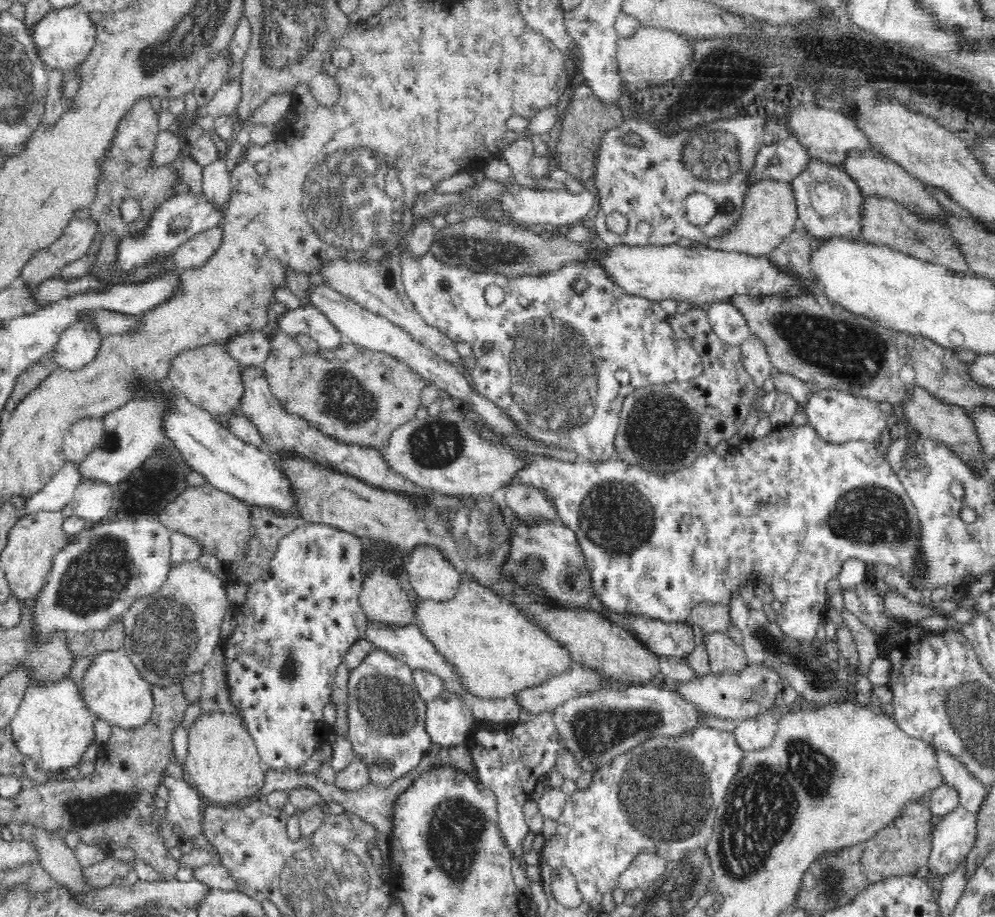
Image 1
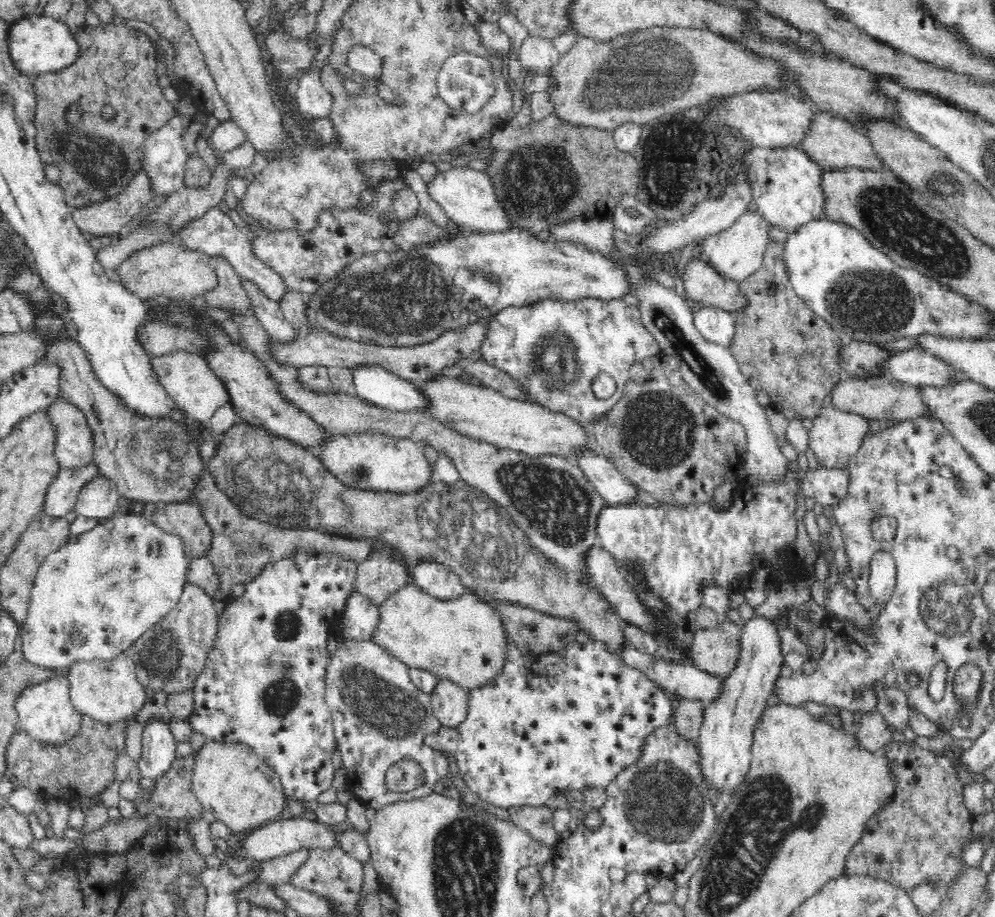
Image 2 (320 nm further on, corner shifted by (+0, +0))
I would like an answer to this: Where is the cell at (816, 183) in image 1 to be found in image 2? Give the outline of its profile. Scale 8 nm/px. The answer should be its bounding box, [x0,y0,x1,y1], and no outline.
[746,147,826,234]

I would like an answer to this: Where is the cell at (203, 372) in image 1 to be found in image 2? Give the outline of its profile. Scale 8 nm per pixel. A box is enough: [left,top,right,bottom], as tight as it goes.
[151,351,230,422]

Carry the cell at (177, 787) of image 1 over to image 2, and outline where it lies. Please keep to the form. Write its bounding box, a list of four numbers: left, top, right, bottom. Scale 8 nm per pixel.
[138,720,178,780]

